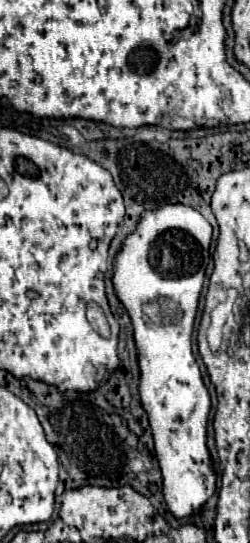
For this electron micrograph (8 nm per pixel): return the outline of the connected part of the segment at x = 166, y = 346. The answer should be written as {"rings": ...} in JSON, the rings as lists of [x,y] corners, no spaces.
{"rings":[[[176,203],[144,211],[136,229],[116,253],[112,273],[116,297],[132,319],[140,367],[140,401],[154,435],[164,477],[164,499],[176,519],[200,511],[216,489],[216,475],[206,449],[210,395],[192,353],[192,329],[210,259],[210,241],[210,223],[192,207]]]}

